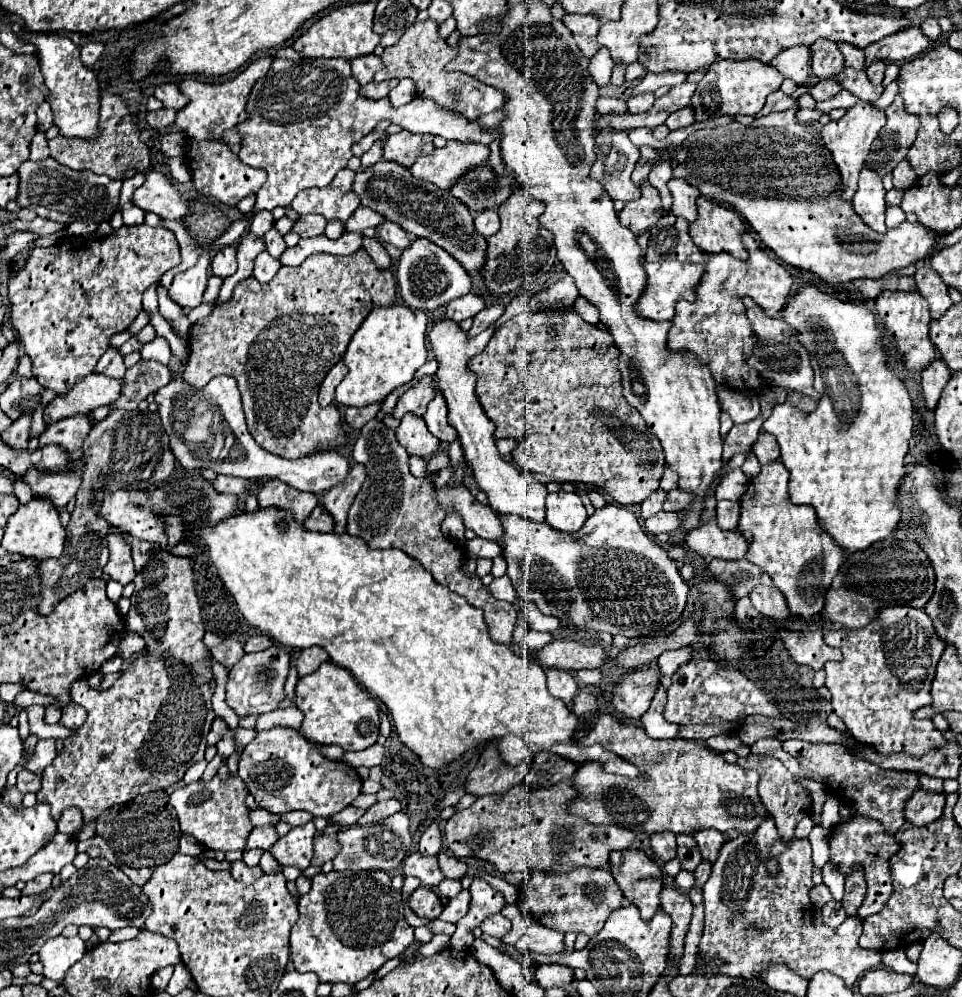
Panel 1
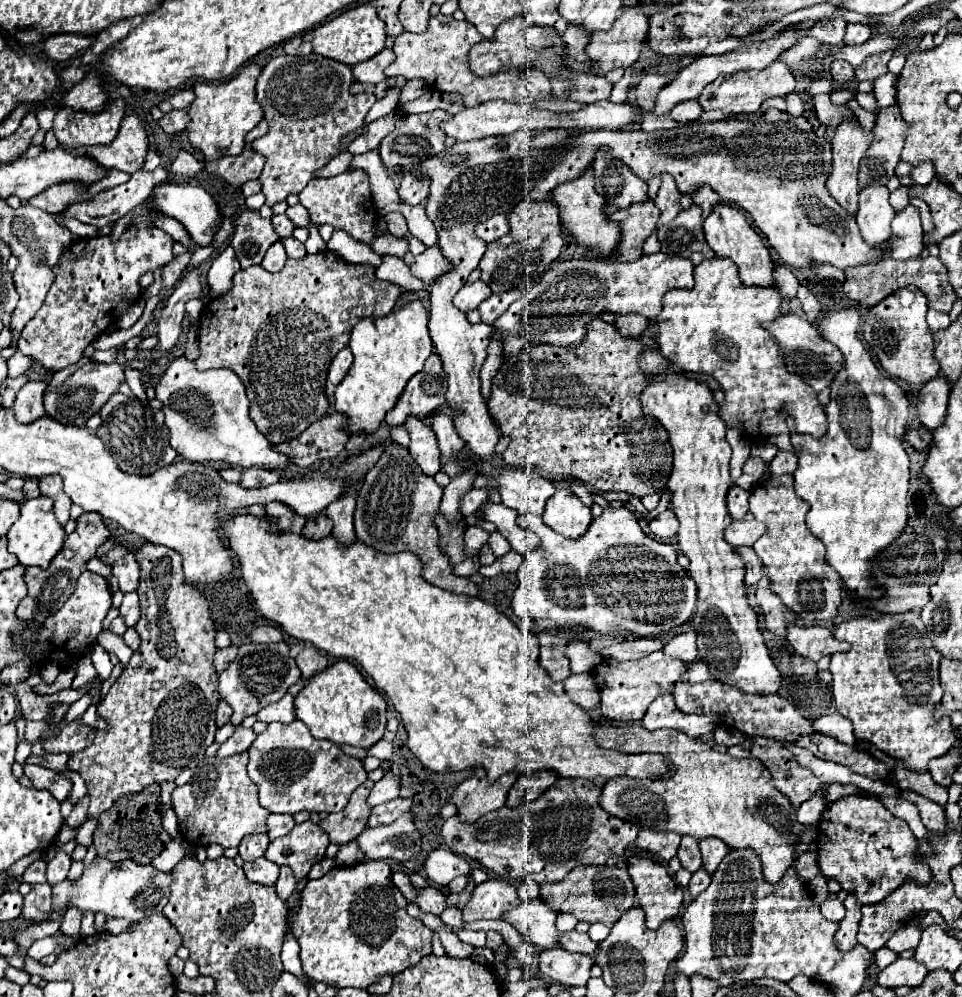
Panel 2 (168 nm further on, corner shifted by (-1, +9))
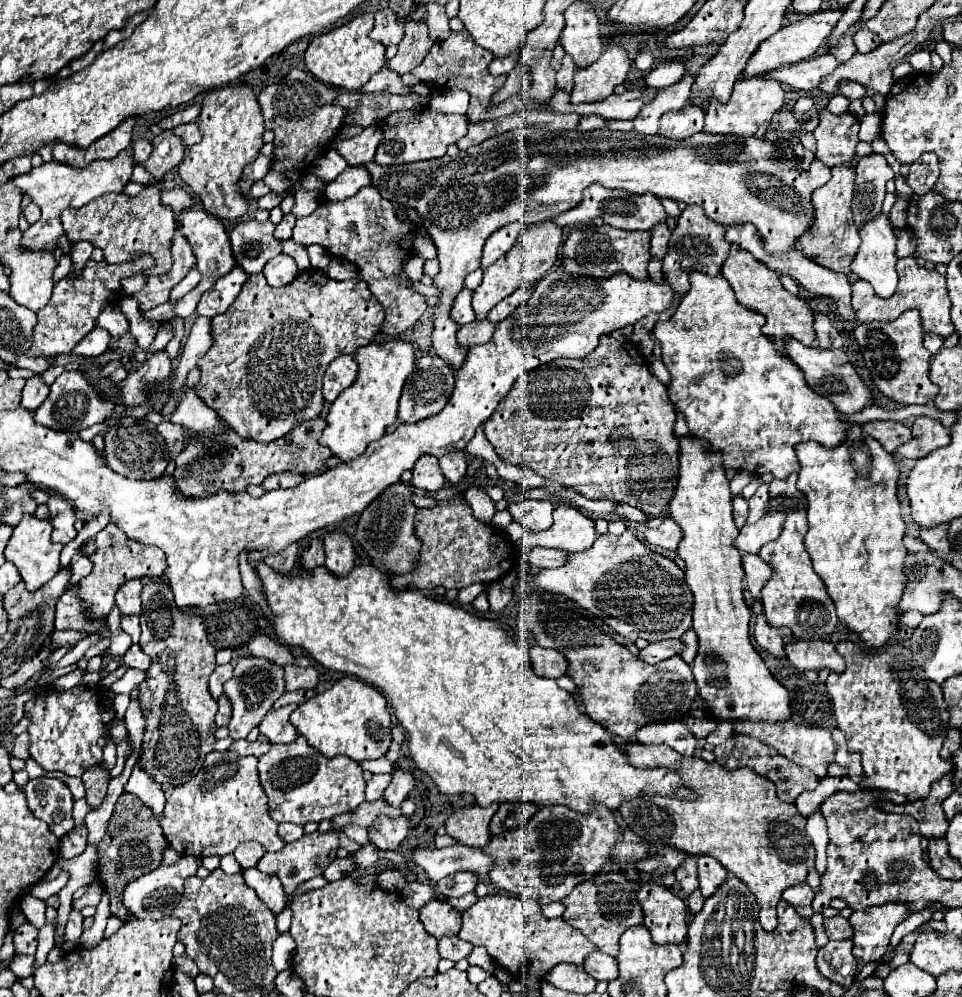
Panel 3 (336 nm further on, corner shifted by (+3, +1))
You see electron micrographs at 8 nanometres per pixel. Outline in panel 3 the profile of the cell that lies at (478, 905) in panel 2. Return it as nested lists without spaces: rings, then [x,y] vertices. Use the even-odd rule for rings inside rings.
[[[486,895],[462,913],[462,921],[458,937],[484,947],[492,961],[508,969],[514,979],[544,979],[558,963],[582,965],[584,957],[596,951],[596,945],[592,945],[592,941],[588,941],[578,929],[570,927],[562,917],[546,919],[538,901],[516,895]]]

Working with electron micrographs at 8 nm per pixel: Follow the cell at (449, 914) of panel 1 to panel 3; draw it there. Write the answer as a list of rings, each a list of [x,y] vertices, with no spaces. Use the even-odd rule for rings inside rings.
[[[442,937],[438,941],[438,951],[442,959],[450,959],[450,961],[460,961],[466,959],[472,953],[472,945],[462,941],[460,937]]]

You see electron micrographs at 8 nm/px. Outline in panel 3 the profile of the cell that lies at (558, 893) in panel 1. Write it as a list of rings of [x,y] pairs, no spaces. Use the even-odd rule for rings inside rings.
[[[606,873],[606,875],[596,875],[572,889],[568,897],[562,899],[566,905],[564,911],[564,921],[578,931],[582,931],[602,953],[616,957],[618,953],[618,941],[622,933],[630,927],[642,925],[644,915],[638,903],[638,883],[622,881],[618,873]]]

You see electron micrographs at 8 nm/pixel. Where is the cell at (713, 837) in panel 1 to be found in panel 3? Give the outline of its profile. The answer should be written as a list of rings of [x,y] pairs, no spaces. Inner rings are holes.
[[[708,855],[698,857],[696,863],[698,863],[700,893],[704,899],[712,897],[712,893],[716,893],[716,889],[722,885],[722,881],[726,881],[728,873],[718,861],[714,861],[714,857],[708,857]]]

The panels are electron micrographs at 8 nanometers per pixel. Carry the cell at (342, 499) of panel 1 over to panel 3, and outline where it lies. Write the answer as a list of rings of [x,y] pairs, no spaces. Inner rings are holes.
[[[330,529],[330,535],[324,537],[326,549],[326,569],[334,575],[348,575],[356,563],[356,553],[352,539],[342,529]]]

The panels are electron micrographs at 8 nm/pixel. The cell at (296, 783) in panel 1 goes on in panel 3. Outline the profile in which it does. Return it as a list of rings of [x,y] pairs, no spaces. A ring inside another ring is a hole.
[[[302,735],[288,745],[272,745],[272,749],[260,757],[258,771],[270,801],[270,817],[276,823],[288,821],[306,825],[308,821],[332,819],[334,815],[354,811],[364,801],[366,781],[362,777],[362,767],[350,757],[326,759],[312,749]]]

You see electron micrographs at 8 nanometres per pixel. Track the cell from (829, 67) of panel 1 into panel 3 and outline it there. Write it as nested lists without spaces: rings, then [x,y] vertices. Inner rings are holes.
[[[842,81],[840,83],[840,91],[838,91],[840,95],[844,95],[844,97],[848,97],[850,101],[852,99],[862,99],[864,95],[866,95],[866,89],[862,87],[862,85],[858,85],[858,83],[852,83],[852,81]]]

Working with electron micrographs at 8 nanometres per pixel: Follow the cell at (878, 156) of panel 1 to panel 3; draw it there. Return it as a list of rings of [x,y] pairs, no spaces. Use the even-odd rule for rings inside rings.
[[[870,155],[862,157],[856,165],[856,193],[852,201],[852,213],[856,225],[866,225],[872,217],[880,215],[886,183],[894,177],[894,171],[888,167],[884,155]]]

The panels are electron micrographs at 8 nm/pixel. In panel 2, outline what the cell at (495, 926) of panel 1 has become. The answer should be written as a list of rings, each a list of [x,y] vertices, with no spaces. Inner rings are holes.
[[[530,899],[520,903],[516,909],[502,915],[502,919],[514,925],[530,943],[540,945],[544,949],[558,947],[556,943],[556,913],[540,899]]]

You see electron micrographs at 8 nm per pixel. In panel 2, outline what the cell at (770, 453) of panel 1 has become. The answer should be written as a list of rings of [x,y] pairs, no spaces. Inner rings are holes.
[[[778,451],[776,457],[770,461],[770,471],[774,475],[780,475],[780,473],[794,473],[796,469],[796,455],[790,453],[790,451]]]

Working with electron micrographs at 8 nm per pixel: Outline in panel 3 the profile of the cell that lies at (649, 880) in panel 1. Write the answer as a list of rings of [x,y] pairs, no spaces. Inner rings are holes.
[[[642,883],[642,889],[638,891],[638,901],[644,911],[644,925],[652,933],[654,943],[686,943],[686,905],[680,897],[656,883]]]

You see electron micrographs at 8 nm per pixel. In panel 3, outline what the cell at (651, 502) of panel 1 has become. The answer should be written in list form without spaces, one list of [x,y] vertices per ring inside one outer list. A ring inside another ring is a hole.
[[[618,505],[616,509],[614,509],[614,513],[620,517],[620,519],[624,519],[624,521],[636,521],[636,523],[644,523],[648,517],[644,517],[644,513],[640,511],[640,509],[636,509],[636,507],[632,507],[632,505]]]

